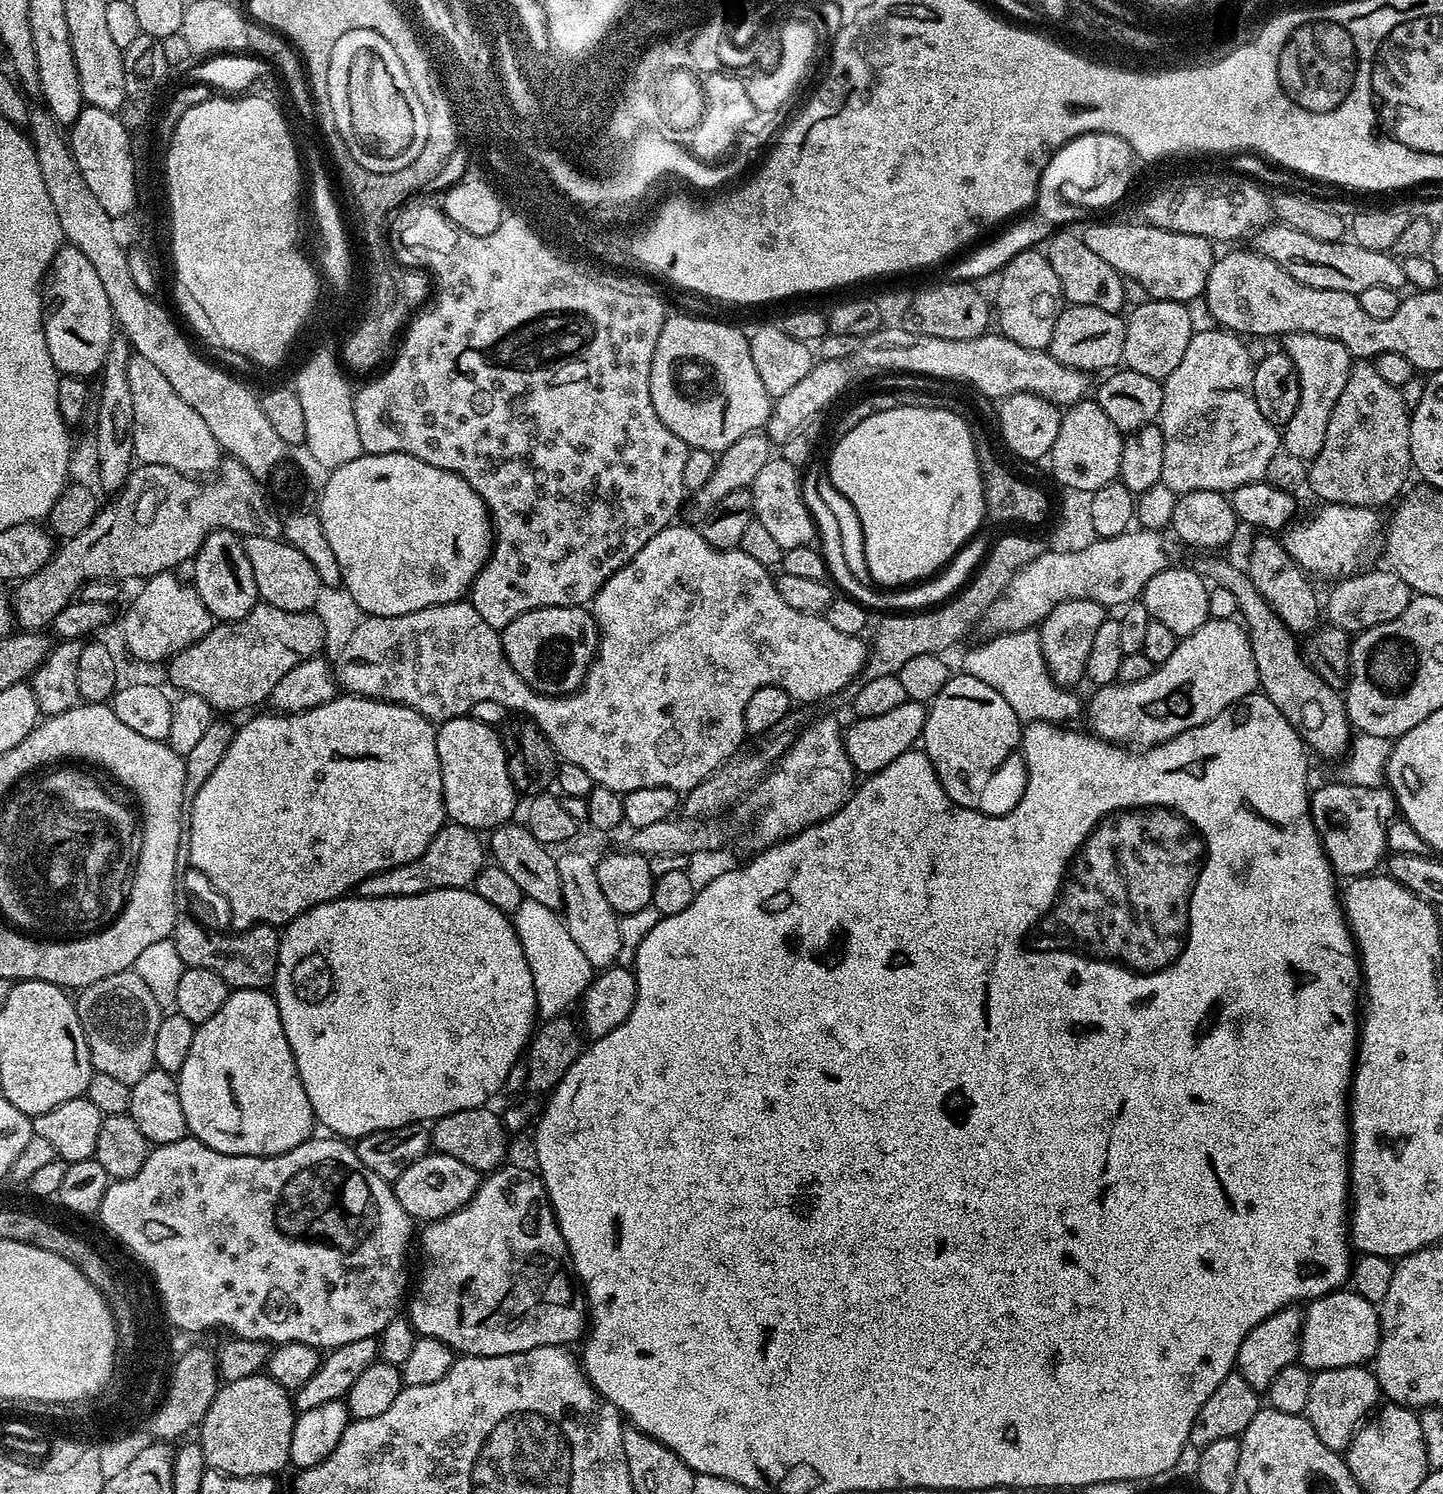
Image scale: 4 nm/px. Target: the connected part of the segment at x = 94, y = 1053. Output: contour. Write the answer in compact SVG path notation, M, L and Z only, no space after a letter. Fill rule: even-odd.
M129 970L110 974L102 982L79 989L75 1001L93 1069L118 1078L118 1082L136 1084L154 1066L154 1041L162 1015L162 1005L154 998L150 986L142 982L135 970Z

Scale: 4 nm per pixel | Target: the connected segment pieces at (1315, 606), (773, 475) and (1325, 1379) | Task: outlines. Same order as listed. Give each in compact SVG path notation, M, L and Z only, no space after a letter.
M1258 534L1255 538L1246 563L1246 571L1251 581L1254 582L1255 589L1268 602L1278 618L1286 622L1286 626L1291 632L1297 634L1311 634L1316 631L1318 621L1322 616L1322 600L1316 596L1312 588L1311 579L1301 568L1287 550L1283 543L1273 535Z
M773 458L762 466L758 478L754 478L750 489L754 519L762 522L766 530L783 548L806 546L817 539L815 522L803 501L802 476L797 468L783 458Z
M1346 1366L1322 1370L1315 1373L1310 1382L1310 1402L1306 1402L1306 1415L1310 1426L1314 1426L1314 1434L1318 1434L1318 1438L1322 1438L1322 1442L1326 1442L1330 1450L1343 1453L1352 1437L1365 1423L1364 1415L1372 1407L1377 1407L1376 1399L1381 1399L1381 1396L1376 1373L1367 1367Z

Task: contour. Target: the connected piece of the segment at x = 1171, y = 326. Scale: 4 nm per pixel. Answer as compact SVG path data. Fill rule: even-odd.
M1179 300L1143 301L1132 313L1127 313L1124 329L1126 342L1124 343L1123 367L1138 370L1138 374L1146 374L1146 378L1163 381L1170 374L1174 374L1178 362L1186 355L1186 346L1190 346L1190 338L1194 331L1192 316L1188 313L1189 305Z

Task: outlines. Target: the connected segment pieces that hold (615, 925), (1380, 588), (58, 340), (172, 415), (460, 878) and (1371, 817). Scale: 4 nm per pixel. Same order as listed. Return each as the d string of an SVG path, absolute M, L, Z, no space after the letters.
M584 852L559 853L556 865L558 874L562 874L562 894L564 907L562 915L564 925L570 930L574 942L586 960L592 964L593 969L603 970L611 968L622 953L620 937L620 920L618 913L606 902L606 894L602 894L602 886L598 886L598 874L593 857L588 857Z
M1362 570L1357 574L1346 576L1335 581L1336 584L1326 596L1326 620L1334 628L1340 628L1349 634L1359 634L1366 628L1382 626L1382 622L1390 622L1390 618L1398 618L1406 606L1410 606L1414 595L1412 588L1398 578L1391 570L1384 572L1368 572Z
M71 246L61 247L48 268L42 291L46 301L44 333L50 358L57 372L66 376L92 378L104 367L104 359L110 350L114 335L114 317L110 298L102 286L90 258L82 250Z
M133 355L128 361L127 377L134 401L132 437L135 459L139 463L170 466L188 475L213 475L221 467L224 456L219 442L210 432L210 426L179 397L174 386L159 372L158 366L146 358Z
M445 822L434 834L430 846L422 850L414 862L382 870L362 882L358 882L355 895L362 898L406 898L410 894L426 894L430 890L447 888L472 888L478 874L486 867L486 844L480 841L481 833L475 828Z
M1347 782L1324 784L1311 793L1310 811L1320 844L1337 877L1367 876L1379 869L1376 868L1379 864L1381 867L1388 846L1388 825L1398 812L1396 800L1387 787L1371 788Z

